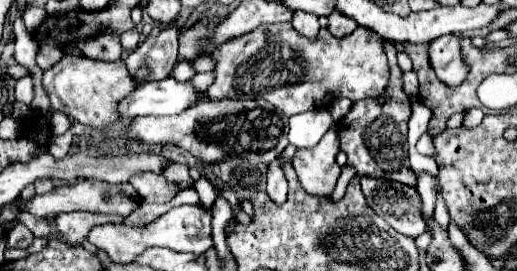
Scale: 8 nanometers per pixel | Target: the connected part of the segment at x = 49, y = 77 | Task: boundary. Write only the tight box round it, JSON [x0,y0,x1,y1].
[42,55,140,131]

